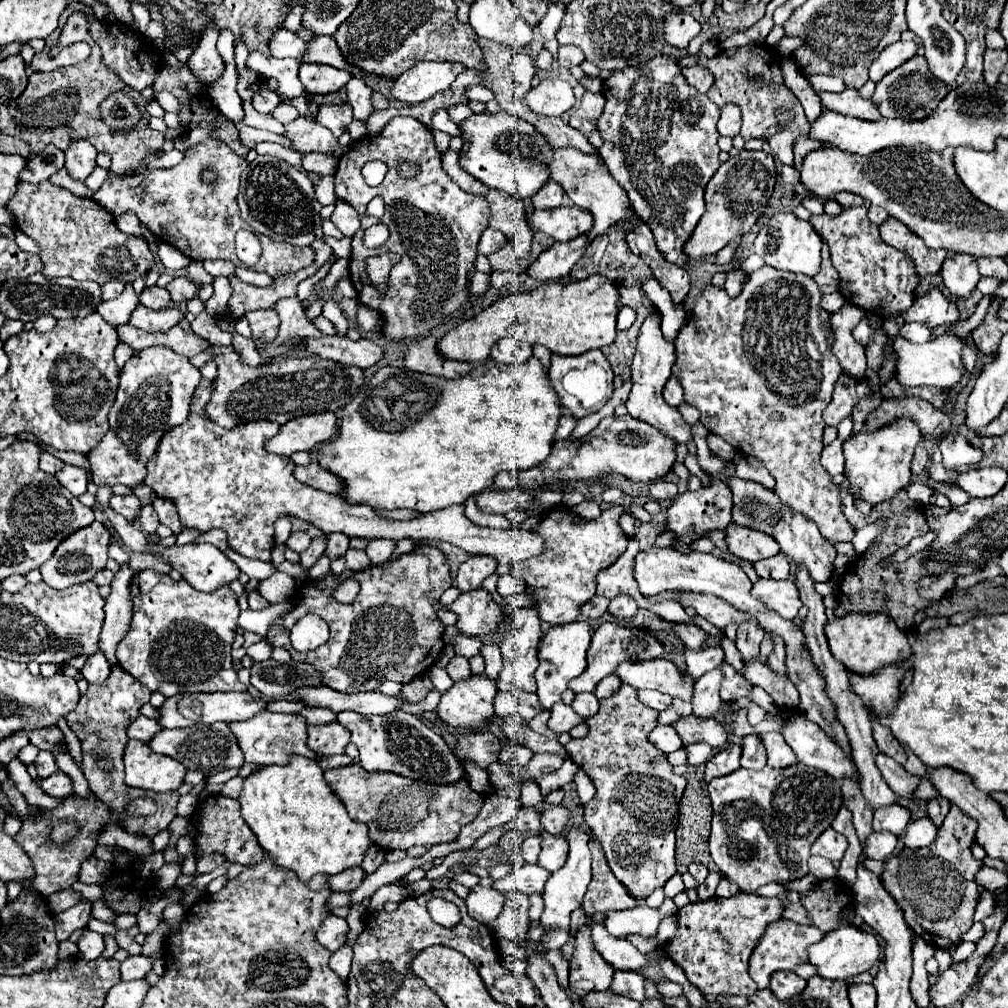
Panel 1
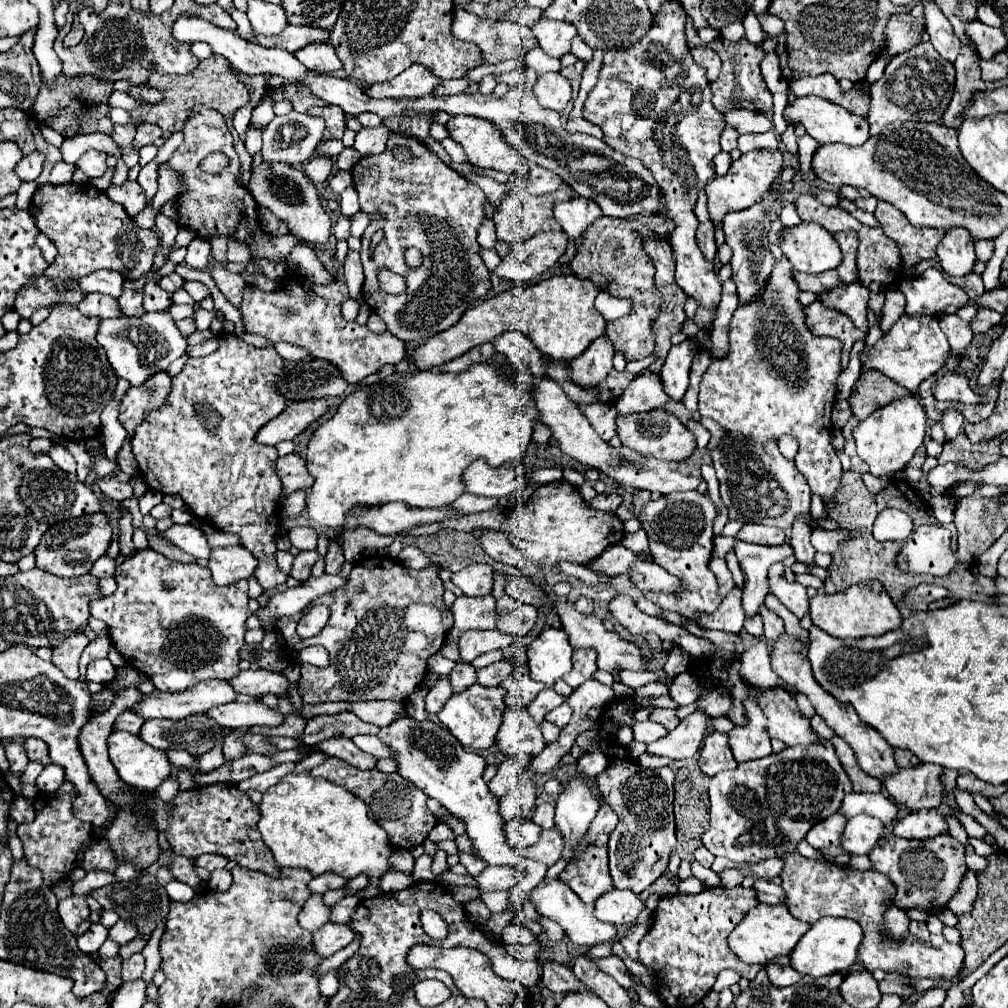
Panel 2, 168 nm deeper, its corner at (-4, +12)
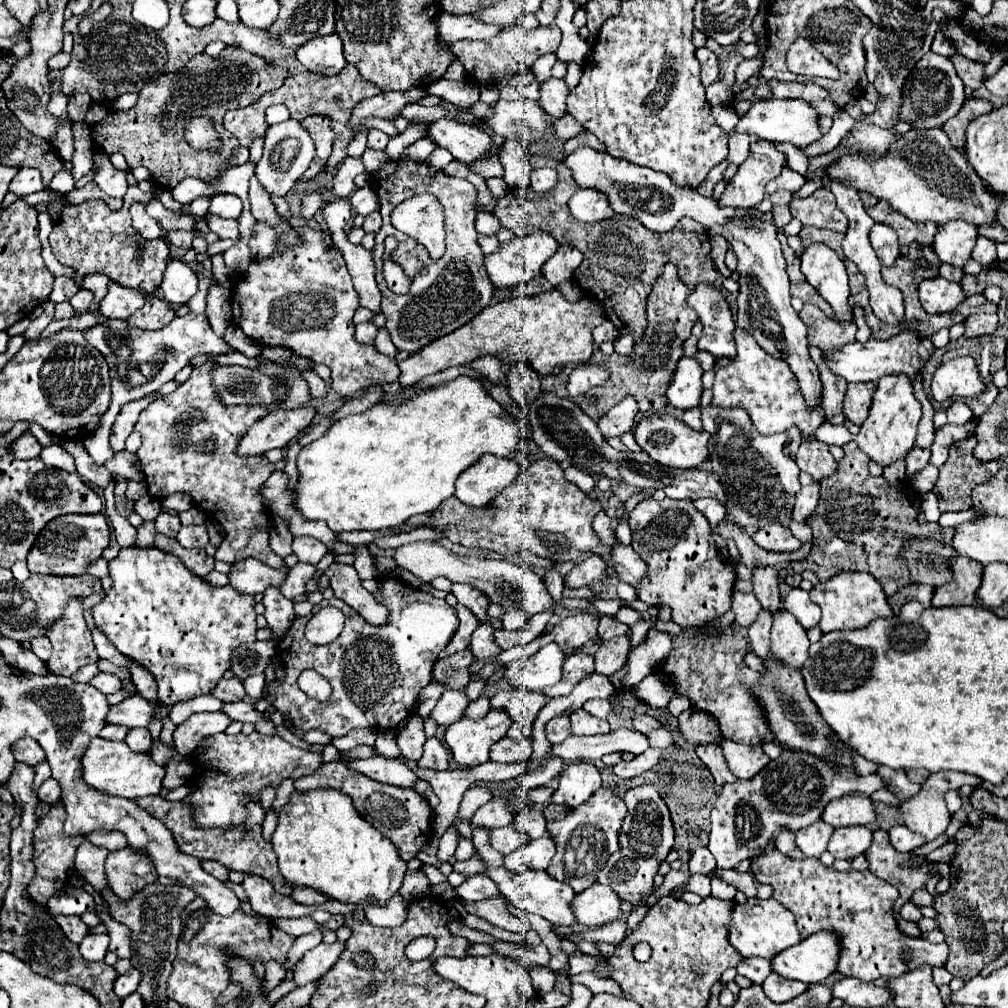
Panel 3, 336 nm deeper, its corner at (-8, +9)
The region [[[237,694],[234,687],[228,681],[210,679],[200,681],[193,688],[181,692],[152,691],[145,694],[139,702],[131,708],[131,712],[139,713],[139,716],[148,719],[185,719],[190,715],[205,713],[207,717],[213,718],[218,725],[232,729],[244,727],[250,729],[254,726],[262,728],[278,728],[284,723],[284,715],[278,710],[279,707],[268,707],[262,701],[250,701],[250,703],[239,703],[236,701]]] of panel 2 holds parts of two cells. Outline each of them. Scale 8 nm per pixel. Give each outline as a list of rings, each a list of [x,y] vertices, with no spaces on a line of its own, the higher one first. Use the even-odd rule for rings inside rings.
[[[210,679],[200,681],[193,688],[181,692],[152,691],[145,694],[131,708],[131,712],[148,719],[185,719],[202,714],[218,705],[232,703],[237,694],[228,681]]]
[[[234,701],[232,703],[225,703],[222,705],[218,705],[213,709],[209,709],[206,711],[207,717],[213,718],[218,725],[222,725],[222,727],[229,727],[232,729],[244,727],[246,729],[250,729],[254,726],[259,726],[262,728],[278,728],[282,723],[284,723],[284,715],[280,713],[278,710],[279,707],[268,707],[268,705],[264,705],[262,701],[250,701],[250,703],[239,703],[238,701]]]

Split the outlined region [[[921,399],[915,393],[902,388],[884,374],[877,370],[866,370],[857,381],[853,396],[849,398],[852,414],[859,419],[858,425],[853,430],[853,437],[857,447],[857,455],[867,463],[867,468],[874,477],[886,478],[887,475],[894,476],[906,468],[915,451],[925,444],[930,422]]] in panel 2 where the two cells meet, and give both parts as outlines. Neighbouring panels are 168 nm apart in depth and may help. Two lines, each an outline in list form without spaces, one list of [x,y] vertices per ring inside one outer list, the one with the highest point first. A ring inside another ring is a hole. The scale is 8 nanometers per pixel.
[[[866,370],[857,381],[853,396],[849,398],[852,414],[864,421],[868,416],[898,398],[915,396],[877,370]]]
[[[915,395],[908,398],[898,398],[891,401],[874,413],[870,414],[864,421],[858,422],[853,430],[853,437],[857,447],[857,455],[867,463],[867,468],[874,477],[886,478],[887,475],[894,476],[906,468],[915,451],[925,444],[930,422],[921,399]]]

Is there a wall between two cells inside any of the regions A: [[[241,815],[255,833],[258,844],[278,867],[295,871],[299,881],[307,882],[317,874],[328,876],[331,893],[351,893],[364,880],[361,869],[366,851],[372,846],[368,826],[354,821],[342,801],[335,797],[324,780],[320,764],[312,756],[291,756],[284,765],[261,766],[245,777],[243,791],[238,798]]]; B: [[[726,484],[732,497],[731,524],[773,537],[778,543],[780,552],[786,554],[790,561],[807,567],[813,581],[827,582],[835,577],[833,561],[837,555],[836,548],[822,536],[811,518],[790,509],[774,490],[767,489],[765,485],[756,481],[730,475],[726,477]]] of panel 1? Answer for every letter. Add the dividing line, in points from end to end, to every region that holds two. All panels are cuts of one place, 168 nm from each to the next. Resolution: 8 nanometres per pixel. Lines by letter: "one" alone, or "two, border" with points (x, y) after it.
A: two, border (360, 867), (347, 868), (344, 871), (328, 876)
B: one

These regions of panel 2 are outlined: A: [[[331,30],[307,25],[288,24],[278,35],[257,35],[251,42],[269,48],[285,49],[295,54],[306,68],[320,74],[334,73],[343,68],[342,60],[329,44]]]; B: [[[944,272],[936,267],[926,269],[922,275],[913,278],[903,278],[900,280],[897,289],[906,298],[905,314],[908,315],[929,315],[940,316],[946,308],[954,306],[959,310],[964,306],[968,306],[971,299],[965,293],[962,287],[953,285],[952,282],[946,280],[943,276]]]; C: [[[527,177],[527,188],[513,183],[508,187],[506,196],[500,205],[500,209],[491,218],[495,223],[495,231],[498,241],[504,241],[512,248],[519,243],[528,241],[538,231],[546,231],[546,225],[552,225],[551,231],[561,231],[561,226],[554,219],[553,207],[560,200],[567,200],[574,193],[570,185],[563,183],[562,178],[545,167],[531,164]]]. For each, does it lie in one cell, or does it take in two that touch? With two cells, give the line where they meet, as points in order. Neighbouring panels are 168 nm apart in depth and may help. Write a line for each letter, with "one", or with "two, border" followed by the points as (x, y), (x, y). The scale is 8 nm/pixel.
A: two, border (328, 43), (314, 42), (306, 44), (294, 53)
B: one
C: two, border (563, 184), (551, 193), (541, 195), (532, 194), (527, 188)

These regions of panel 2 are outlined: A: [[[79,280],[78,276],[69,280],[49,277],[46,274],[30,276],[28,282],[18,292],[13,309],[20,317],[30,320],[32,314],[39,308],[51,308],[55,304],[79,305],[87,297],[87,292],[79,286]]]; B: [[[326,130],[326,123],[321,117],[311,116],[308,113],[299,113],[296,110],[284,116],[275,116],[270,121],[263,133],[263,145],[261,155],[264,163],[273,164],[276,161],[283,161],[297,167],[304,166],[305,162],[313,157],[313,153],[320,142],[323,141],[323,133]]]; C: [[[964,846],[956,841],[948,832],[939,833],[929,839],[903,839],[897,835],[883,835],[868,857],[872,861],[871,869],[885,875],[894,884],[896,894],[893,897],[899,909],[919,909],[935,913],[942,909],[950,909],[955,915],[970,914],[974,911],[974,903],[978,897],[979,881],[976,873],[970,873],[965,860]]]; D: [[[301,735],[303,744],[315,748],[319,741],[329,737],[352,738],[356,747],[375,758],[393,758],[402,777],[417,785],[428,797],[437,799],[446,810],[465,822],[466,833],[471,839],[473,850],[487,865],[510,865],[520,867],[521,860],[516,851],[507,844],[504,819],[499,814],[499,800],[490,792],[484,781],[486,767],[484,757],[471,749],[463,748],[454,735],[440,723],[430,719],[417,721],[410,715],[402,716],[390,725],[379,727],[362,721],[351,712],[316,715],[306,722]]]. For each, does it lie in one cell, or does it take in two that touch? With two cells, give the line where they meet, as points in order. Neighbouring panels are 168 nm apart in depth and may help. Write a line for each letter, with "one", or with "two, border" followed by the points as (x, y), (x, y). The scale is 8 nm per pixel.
A: one
B: one
C: two, border (969, 873), (961, 879), (957, 893), (948, 902), (947, 907)
D: two, border (352, 738), (358, 733), (376, 736), (392, 750), (393, 757)

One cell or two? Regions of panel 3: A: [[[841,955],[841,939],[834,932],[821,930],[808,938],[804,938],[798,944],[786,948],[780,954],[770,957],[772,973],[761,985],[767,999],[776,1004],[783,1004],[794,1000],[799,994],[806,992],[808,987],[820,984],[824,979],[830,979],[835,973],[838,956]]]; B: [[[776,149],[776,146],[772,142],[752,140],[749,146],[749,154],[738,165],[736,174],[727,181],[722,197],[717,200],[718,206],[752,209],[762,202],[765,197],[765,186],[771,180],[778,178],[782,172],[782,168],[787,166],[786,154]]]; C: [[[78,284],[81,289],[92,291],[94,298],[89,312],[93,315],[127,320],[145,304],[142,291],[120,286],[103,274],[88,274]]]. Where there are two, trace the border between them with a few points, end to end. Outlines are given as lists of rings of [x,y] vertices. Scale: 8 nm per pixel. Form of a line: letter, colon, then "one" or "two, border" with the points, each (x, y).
A: two, border (772, 973), (776, 973), (786, 979), (802, 981), (809, 986)
B: one
C: two, border (111, 281), (107, 284), (106, 293), (96, 307), (100, 314)

